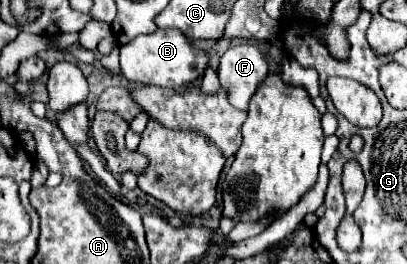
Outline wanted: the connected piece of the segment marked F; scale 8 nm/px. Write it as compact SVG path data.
M238 45L220 57L220 85L228 91L230 103L240 111L246 111L254 91L264 83L266 73L266 53L256 45Z

